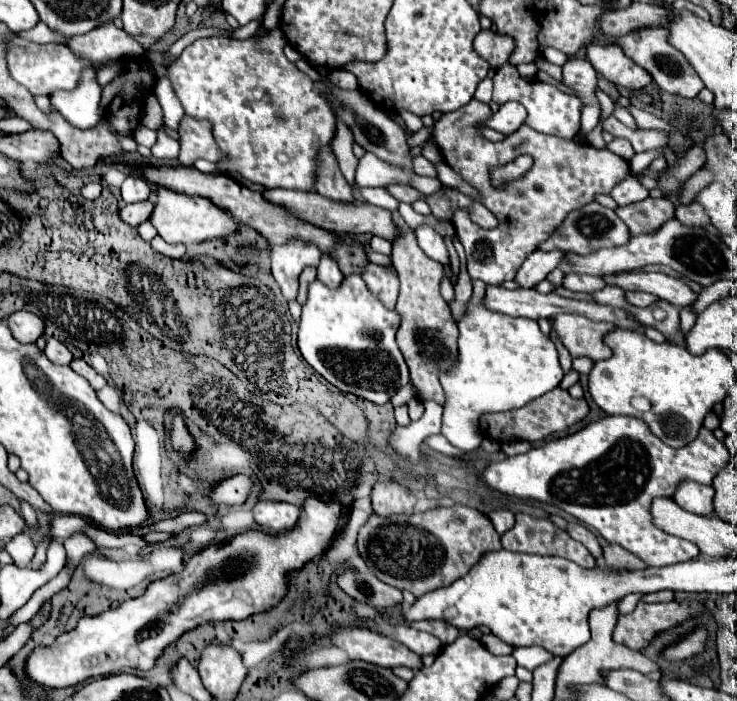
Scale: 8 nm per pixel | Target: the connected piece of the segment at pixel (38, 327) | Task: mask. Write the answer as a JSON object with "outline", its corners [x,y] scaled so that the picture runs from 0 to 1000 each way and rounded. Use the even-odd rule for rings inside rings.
{"outline":[[[19,445],[19,451],[11,454],[11,465],[30,491],[43,491],[60,476],[60,456],[41,445]]]}

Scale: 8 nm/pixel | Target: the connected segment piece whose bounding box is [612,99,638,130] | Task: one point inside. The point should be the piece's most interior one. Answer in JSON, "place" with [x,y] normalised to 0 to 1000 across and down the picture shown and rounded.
{"place":[844,163]}

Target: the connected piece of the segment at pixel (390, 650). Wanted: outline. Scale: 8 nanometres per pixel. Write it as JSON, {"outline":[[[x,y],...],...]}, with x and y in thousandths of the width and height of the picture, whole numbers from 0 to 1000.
{"outline":[[[488,896],[456,899],[453,919],[469,927],[478,942],[494,942],[521,953],[551,950],[567,956],[573,950],[573,939],[564,930],[559,930],[540,913],[524,910],[513,902],[488,899]]]}

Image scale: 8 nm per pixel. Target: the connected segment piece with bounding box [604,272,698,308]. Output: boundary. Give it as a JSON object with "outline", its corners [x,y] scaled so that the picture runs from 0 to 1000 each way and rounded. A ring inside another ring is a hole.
{"outline":[[[852,388],[852,391],[833,391],[820,394],[822,405],[836,405],[847,414],[868,414],[882,417],[920,439],[939,437],[947,428],[947,419],[936,414],[923,397],[912,397],[904,391],[879,391],[879,388]]]}

